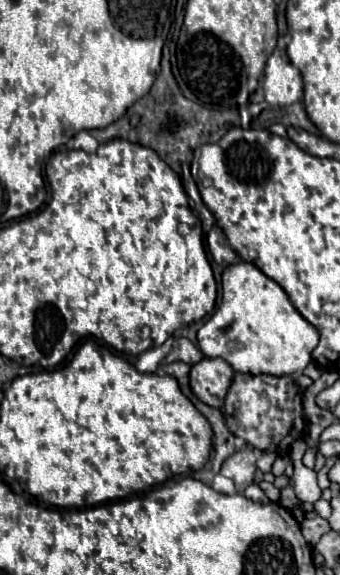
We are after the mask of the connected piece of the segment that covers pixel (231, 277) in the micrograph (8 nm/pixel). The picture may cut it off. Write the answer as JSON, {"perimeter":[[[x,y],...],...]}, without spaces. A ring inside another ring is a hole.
{"perimeter":[[[239,261],[223,271],[221,289],[221,305],[197,331],[203,355],[221,357],[233,367],[233,371],[253,375],[293,375],[309,365],[311,351],[315,349],[315,343],[319,343],[319,331],[295,311],[287,293],[273,279],[253,263]]]}

